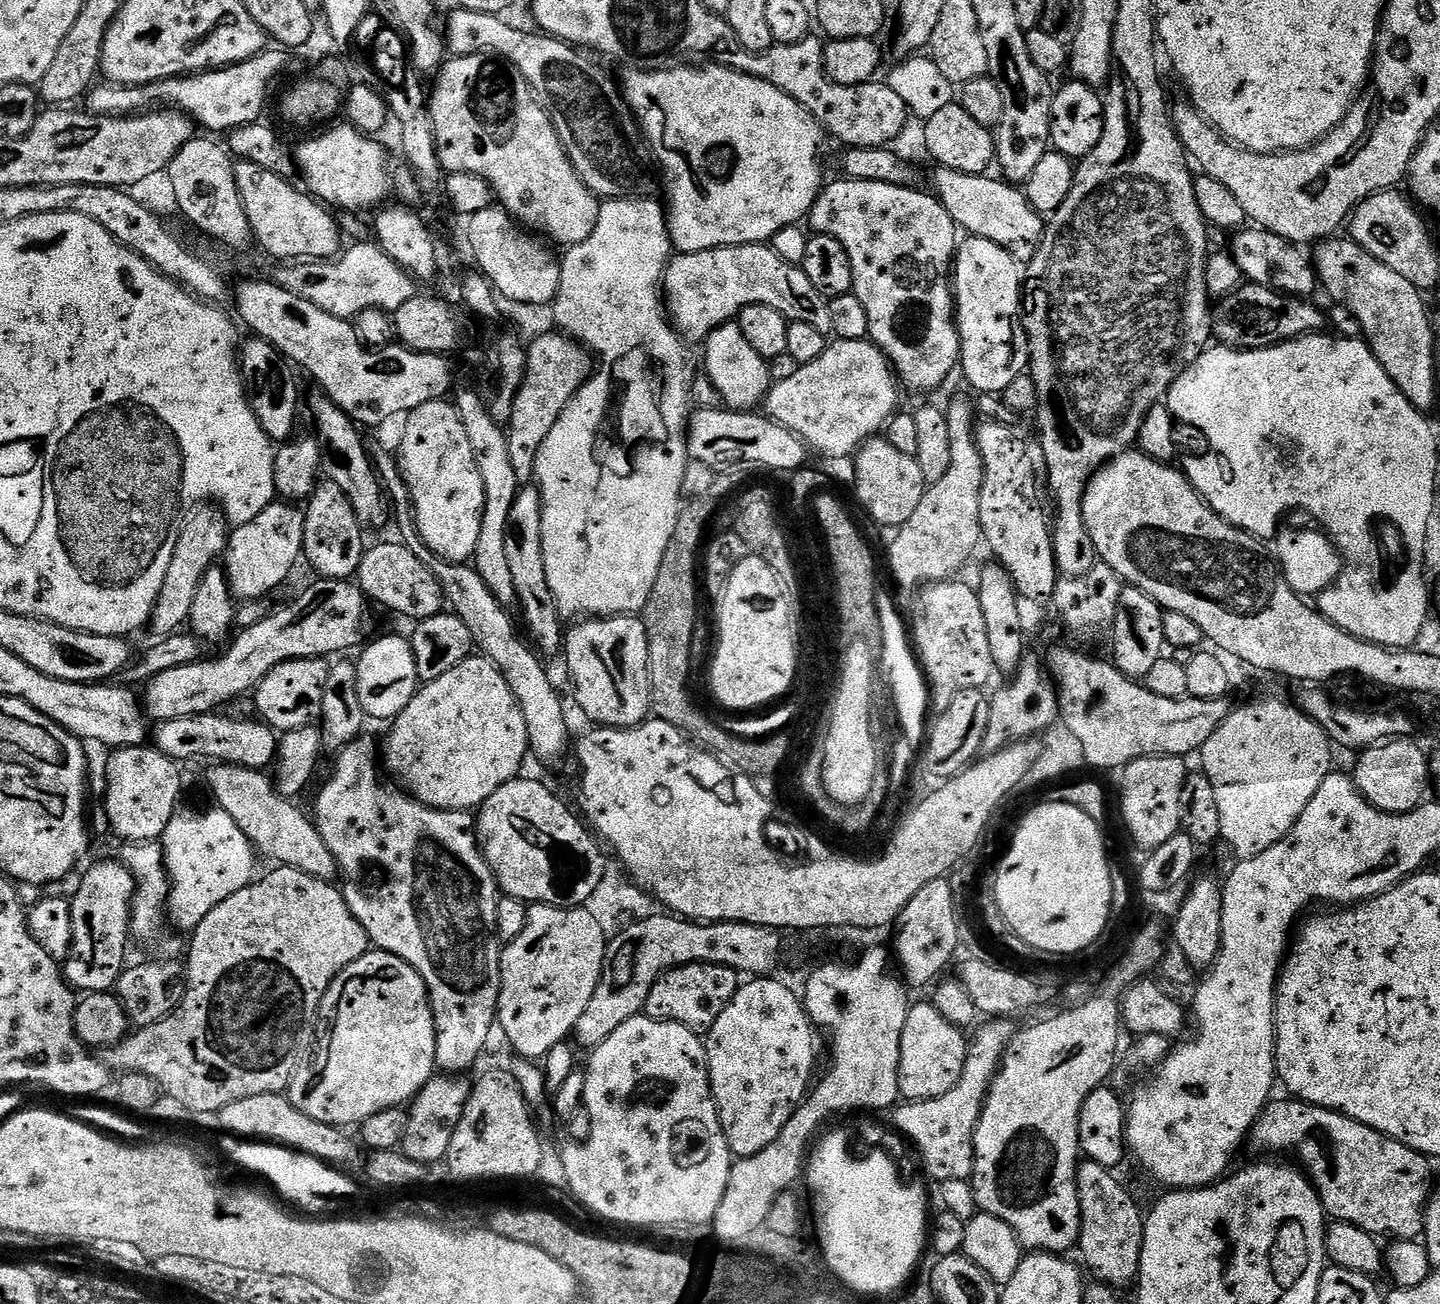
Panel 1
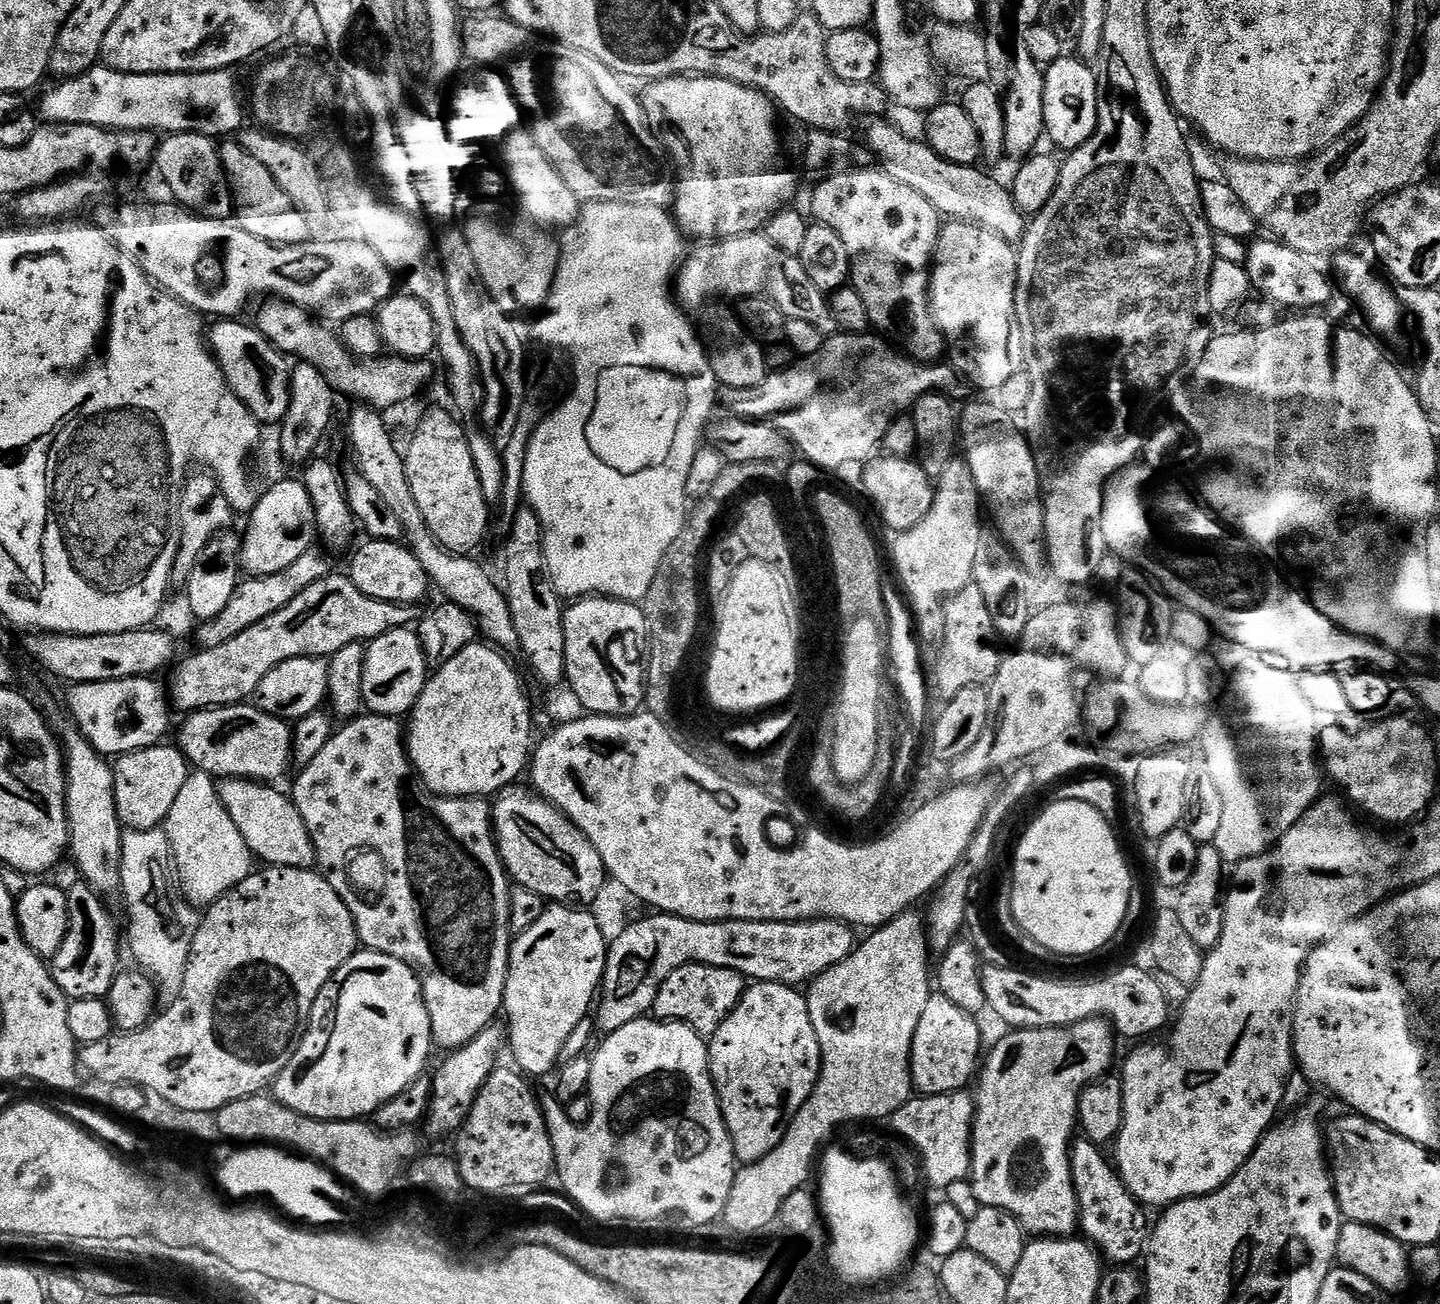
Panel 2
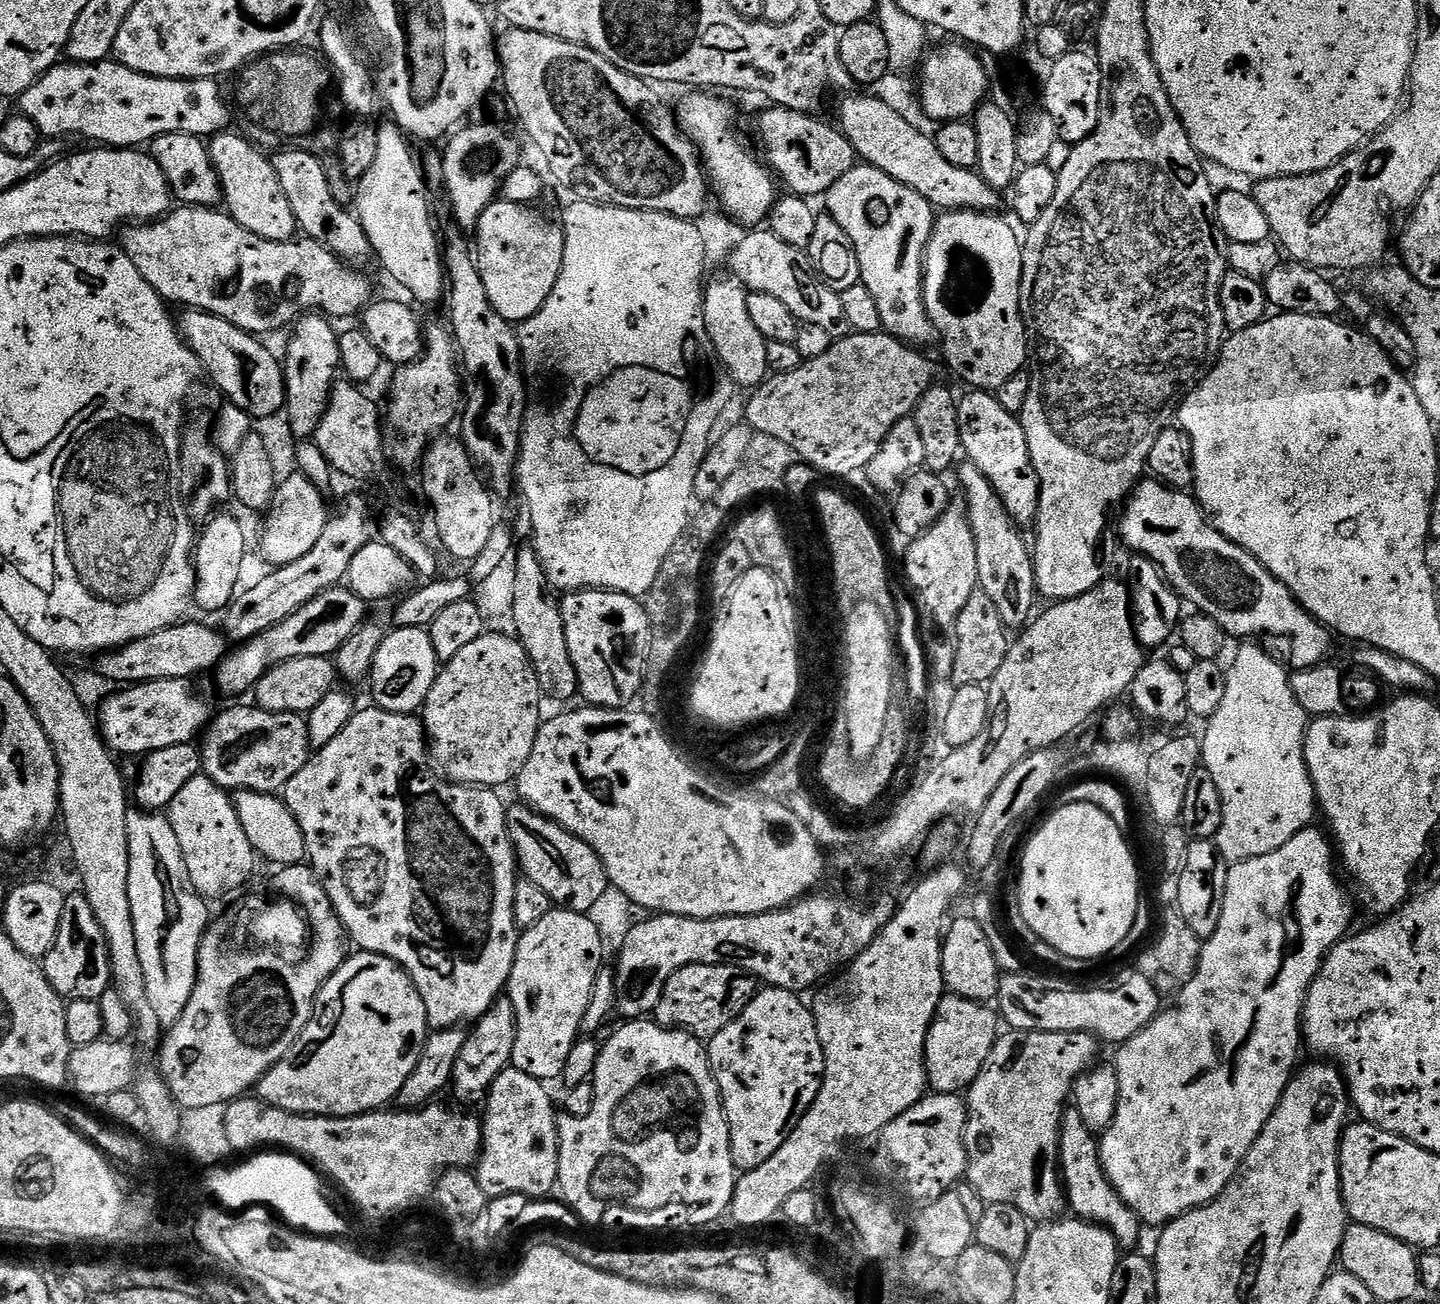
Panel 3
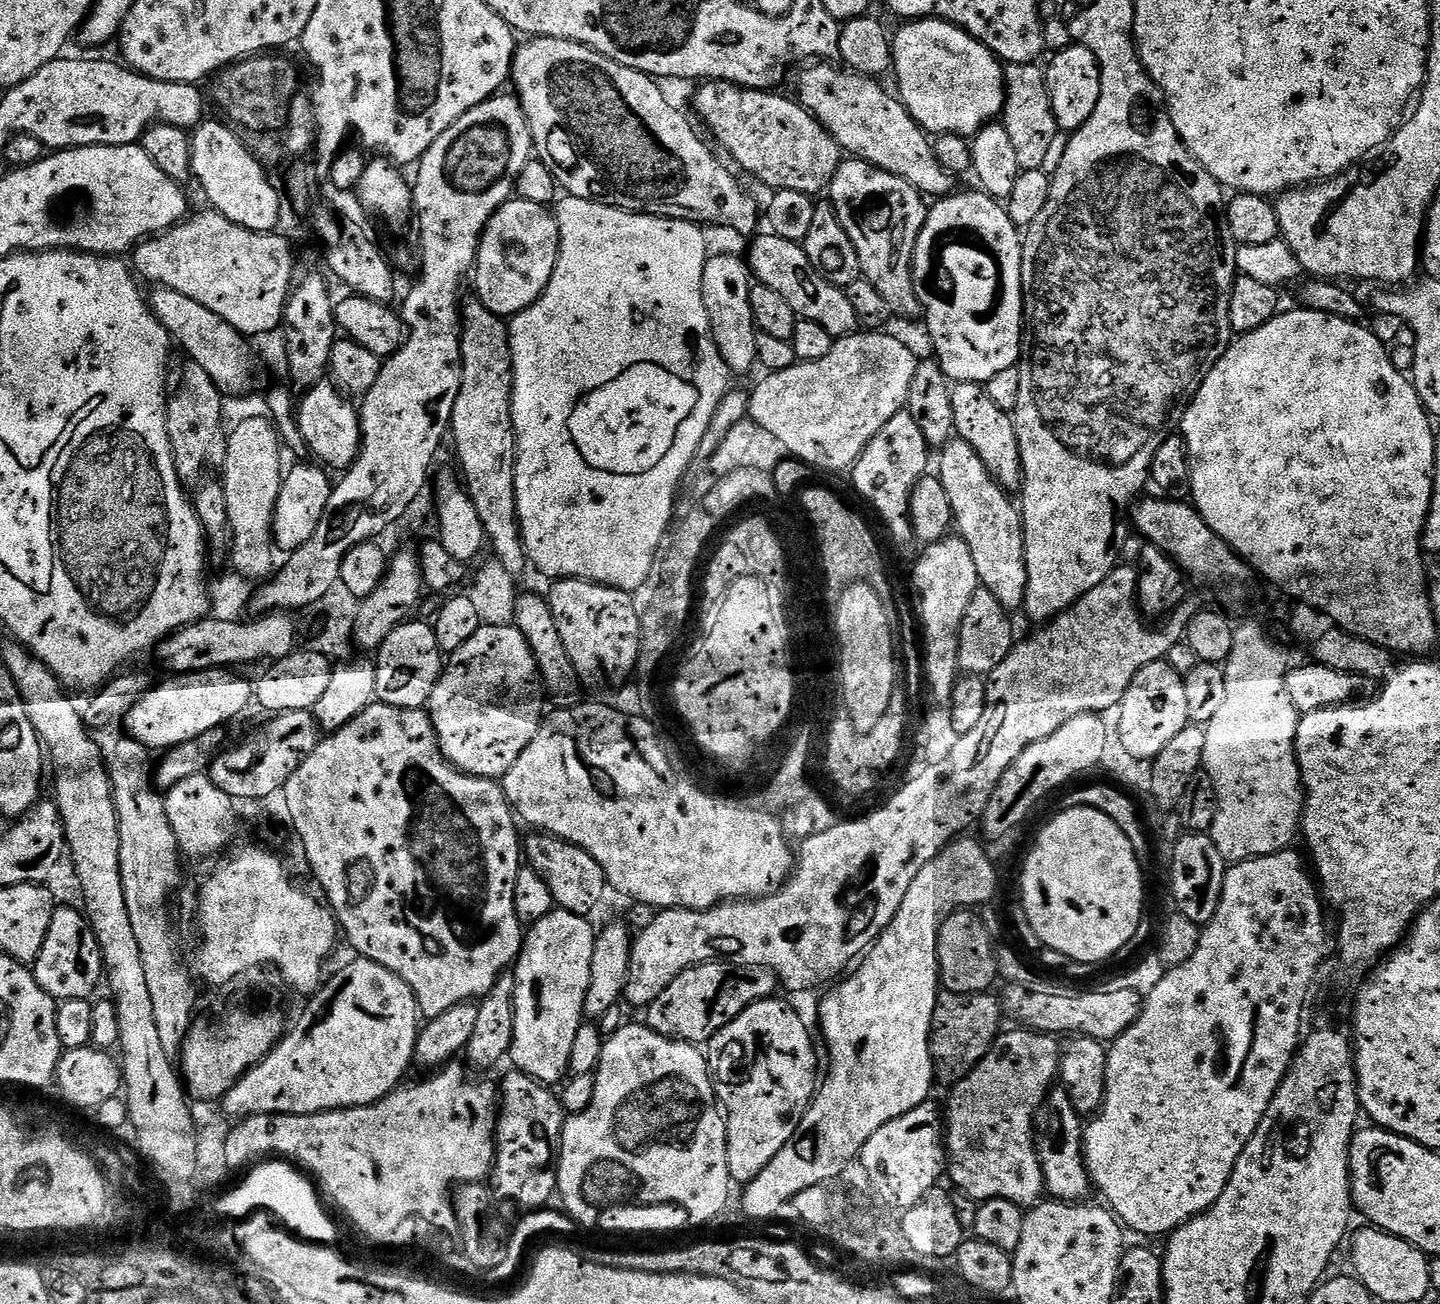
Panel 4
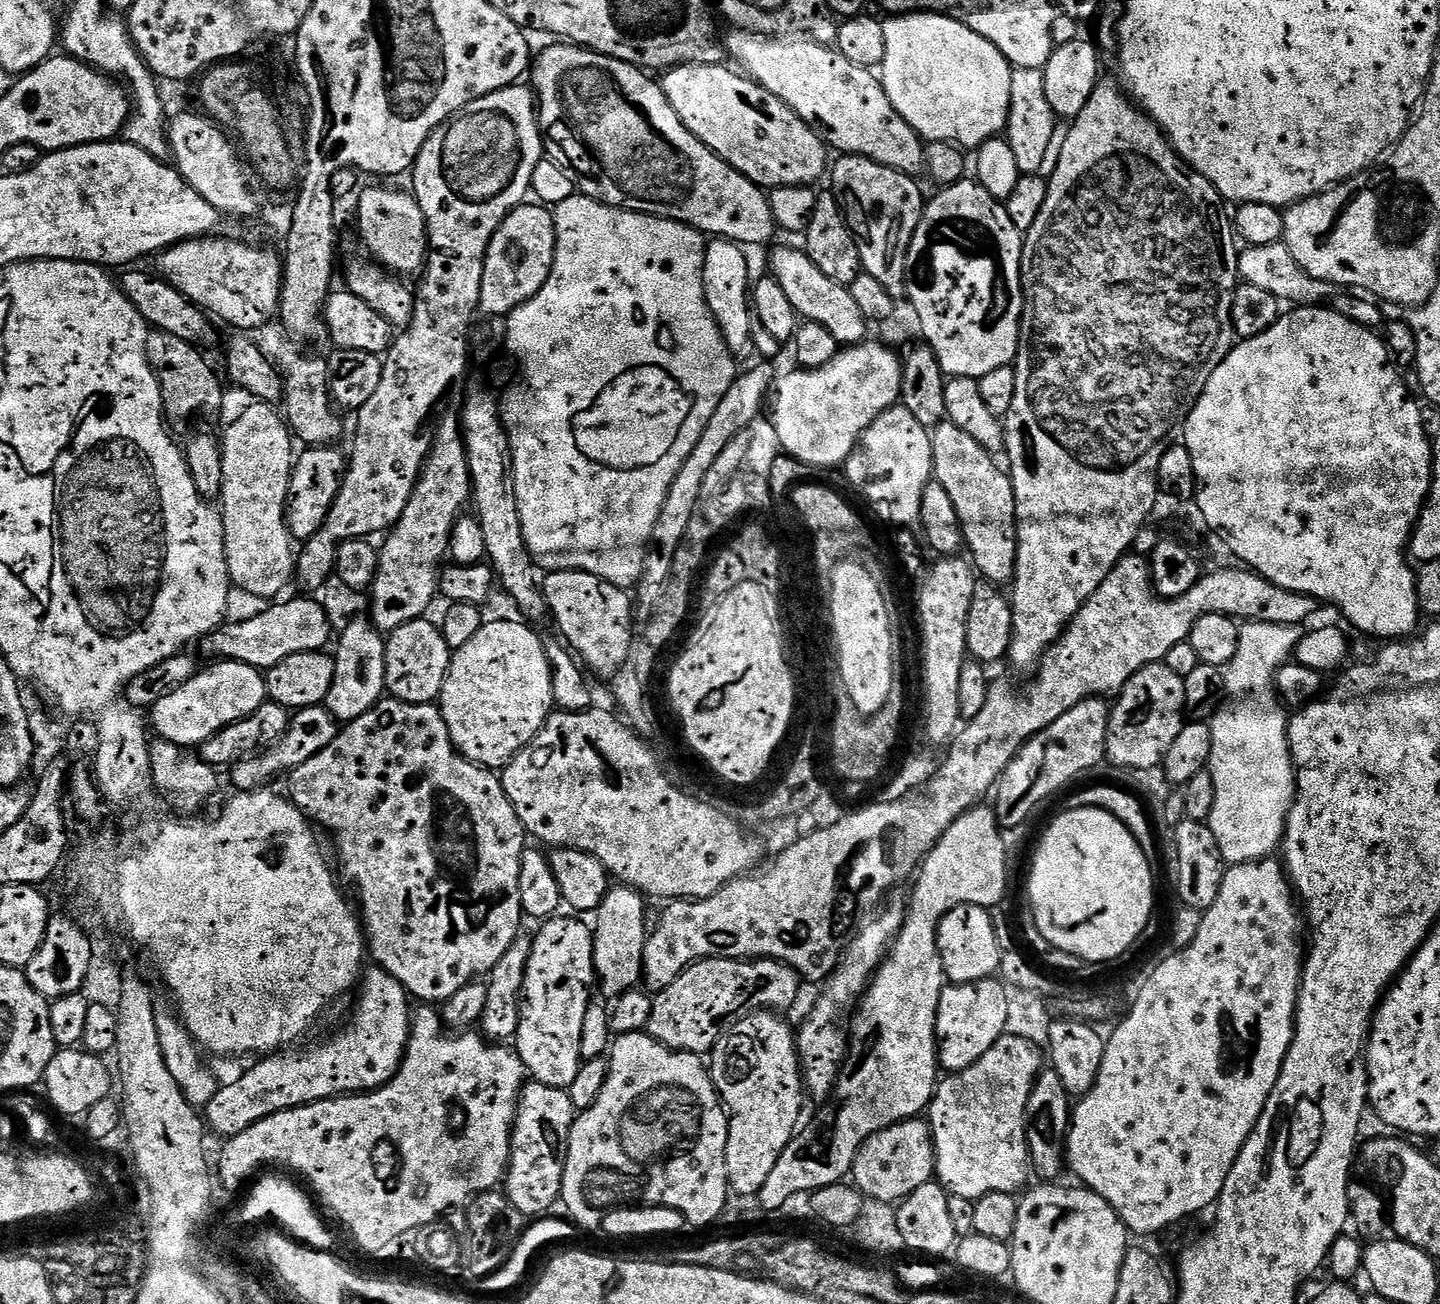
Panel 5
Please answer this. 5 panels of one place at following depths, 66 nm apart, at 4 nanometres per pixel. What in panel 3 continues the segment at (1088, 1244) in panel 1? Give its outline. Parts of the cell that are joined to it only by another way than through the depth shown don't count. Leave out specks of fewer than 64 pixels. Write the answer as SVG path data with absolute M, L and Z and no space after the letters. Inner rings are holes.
M1069 1107L1060 1119L1060 1155L1058 1167L1062 1173L1062 1187L1066 1193L1066 1204L1073 1208L1075 1215L1081 1220L1087 1220L1090 1224L1103 1224L1117 1245L1124 1250L1132 1250L1140 1240L1140 1228L1142 1221L1122 1198L1111 1182L1106 1178L1100 1162L1099 1139L1088 1129L1086 1122L1082 1122L1082 1114L1078 1110Z

